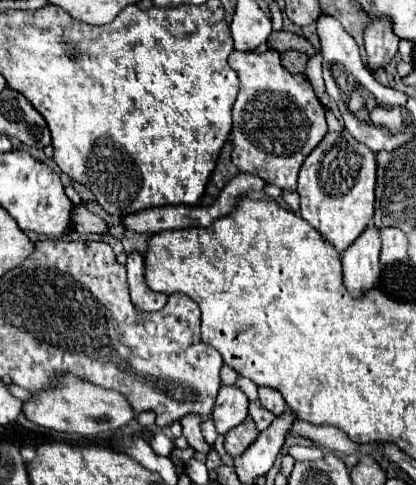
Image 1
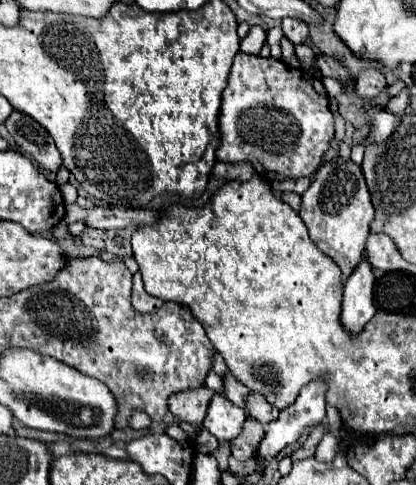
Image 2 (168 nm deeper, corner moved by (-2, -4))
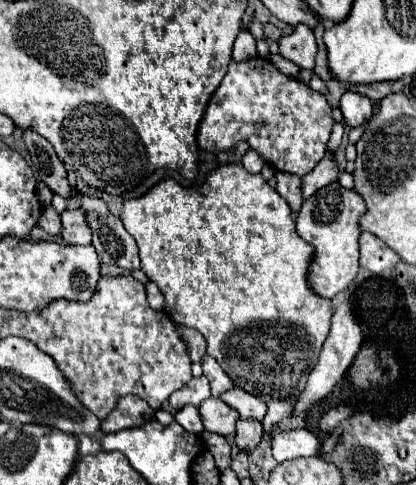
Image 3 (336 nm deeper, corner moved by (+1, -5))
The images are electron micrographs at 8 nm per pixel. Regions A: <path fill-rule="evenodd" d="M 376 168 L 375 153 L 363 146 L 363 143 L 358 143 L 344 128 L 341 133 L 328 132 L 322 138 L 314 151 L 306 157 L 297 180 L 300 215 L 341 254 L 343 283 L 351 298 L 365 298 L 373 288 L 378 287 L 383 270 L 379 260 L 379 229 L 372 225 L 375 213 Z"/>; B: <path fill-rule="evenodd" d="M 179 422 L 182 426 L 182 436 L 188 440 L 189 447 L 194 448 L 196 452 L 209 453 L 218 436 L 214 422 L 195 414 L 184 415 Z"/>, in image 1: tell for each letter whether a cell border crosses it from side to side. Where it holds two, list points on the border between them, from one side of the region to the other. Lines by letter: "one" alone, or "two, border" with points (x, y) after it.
A: two, border (371, 225), (355, 240), (340, 253)
B: two, border (205, 420), (201, 424), (200, 430), (203, 439), (211, 447)

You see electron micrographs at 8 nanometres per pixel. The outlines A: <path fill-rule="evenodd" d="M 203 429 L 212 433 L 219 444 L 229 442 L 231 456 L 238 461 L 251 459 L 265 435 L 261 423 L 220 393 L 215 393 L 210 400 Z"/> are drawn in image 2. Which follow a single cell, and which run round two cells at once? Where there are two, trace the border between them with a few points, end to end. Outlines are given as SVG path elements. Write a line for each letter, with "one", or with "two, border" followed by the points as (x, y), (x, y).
A: two, border (247, 416), (241, 430), (228, 441)

